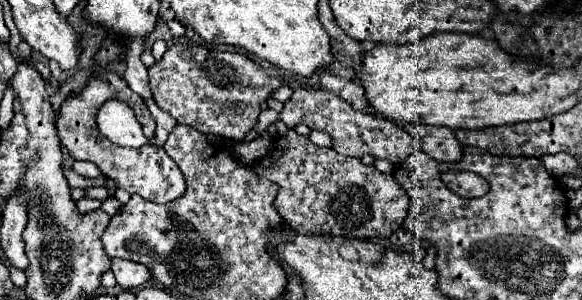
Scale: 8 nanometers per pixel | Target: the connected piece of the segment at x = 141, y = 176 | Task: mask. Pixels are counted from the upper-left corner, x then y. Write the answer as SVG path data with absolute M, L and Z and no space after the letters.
M94 72L90 78L88 78L88 84L80 90L80 92L74 92L74 96L66 98L58 110L58 116L56 116L56 128L58 128L58 136L62 140L62 146L70 152L72 158L76 160L90 160L94 162L102 174L106 178L112 178L118 182L118 186L130 194L140 194L142 198L150 200L150 202L156 202L156 204L168 204L172 200L176 200L178 196L184 194L186 190L186 184L184 184L184 176L180 172L180 168L176 166L176 162L160 148L160 146L152 146L152 144L146 144L138 150L134 148L120 148L116 144L112 144L110 140L106 140L98 126L96 126L96 114L98 114L98 108L108 100L108 98L122 98L136 114L138 122L142 124L142 130L148 138L154 136L156 132L156 122L150 114L150 110L146 108L144 100L130 90L130 86L116 74L116 72Z

